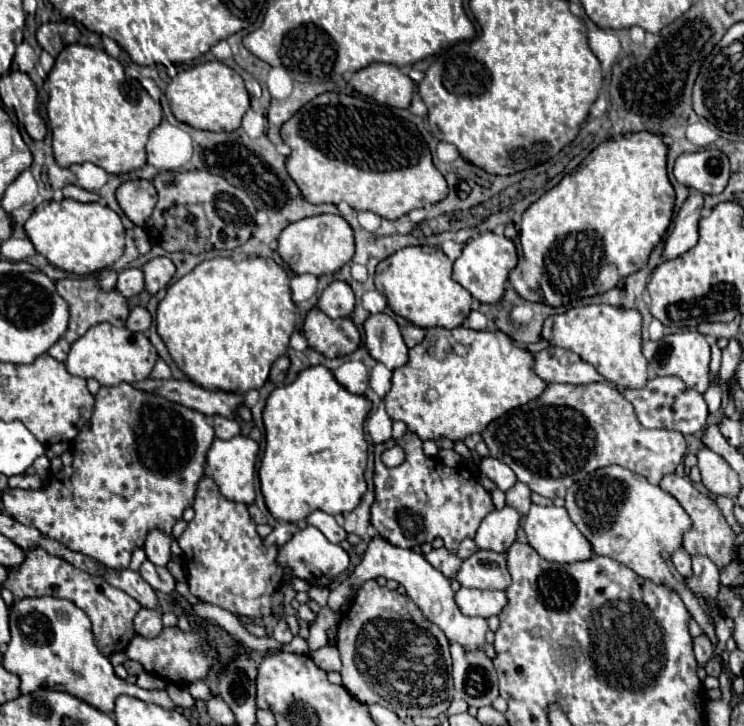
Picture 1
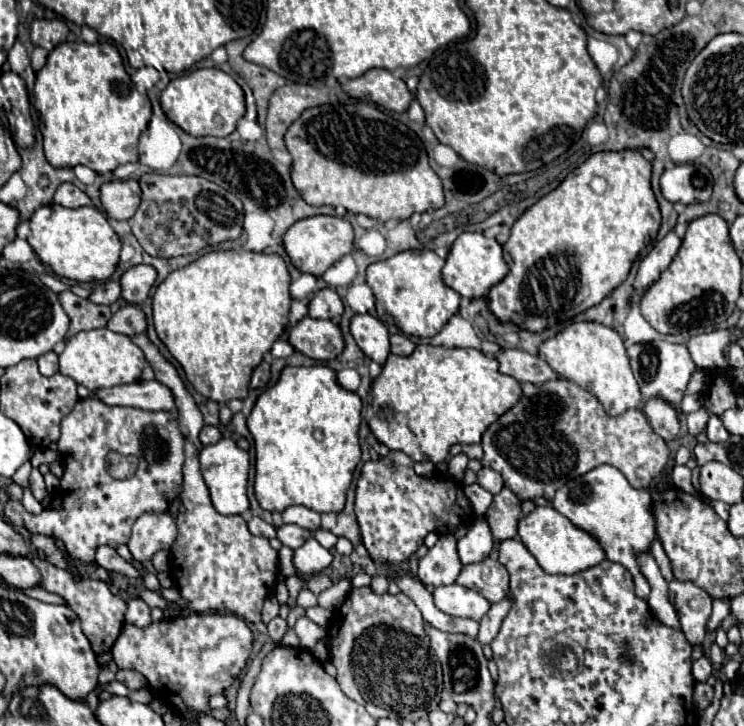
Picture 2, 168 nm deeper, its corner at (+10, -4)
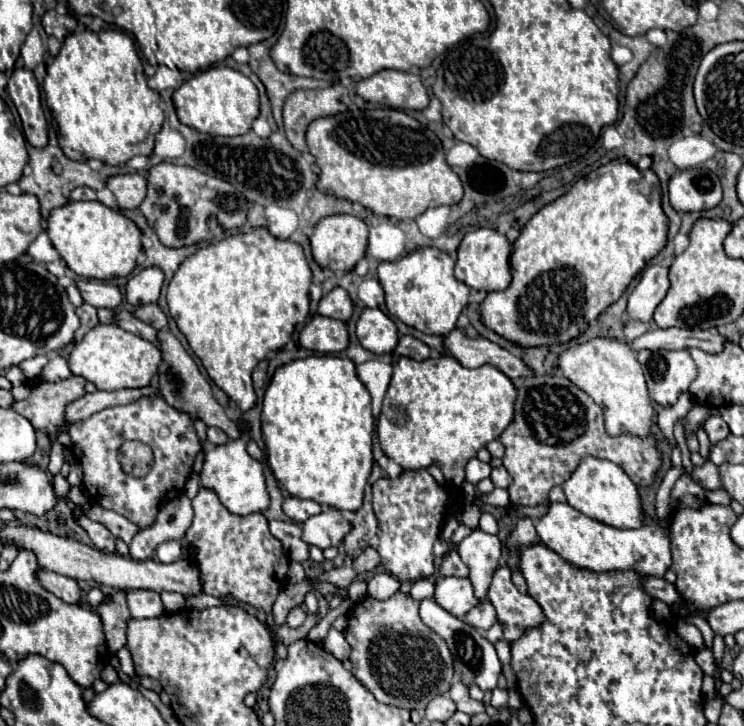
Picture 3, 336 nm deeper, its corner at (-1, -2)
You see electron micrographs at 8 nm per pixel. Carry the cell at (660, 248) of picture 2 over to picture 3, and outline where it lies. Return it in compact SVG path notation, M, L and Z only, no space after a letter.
M646 266L642 280L628 298L628 308L626 308L628 320L650 322L656 306L662 302L668 288L670 288L668 270L660 266Z

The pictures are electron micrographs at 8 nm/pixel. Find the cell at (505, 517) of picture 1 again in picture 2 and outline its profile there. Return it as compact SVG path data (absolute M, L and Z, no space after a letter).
M483 516L475 518L469 532L457 542L457 552L459 552L459 558L463 564L473 564L473 562L485 560L489 556L491 548L493 548L493 534Z

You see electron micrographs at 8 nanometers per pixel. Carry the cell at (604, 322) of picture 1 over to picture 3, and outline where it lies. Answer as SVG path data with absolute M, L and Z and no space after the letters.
M594 338L586 344L578 344L562 352L560 356L562 374L584 390L596 404L604 408L604 424L610 436L632 434L632 436L648 436L652 432L652 400L648 396L646 380L642 368L636 360L636 352L624 340L610 338Z

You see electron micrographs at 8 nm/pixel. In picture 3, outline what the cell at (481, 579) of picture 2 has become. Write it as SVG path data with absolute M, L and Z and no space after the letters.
M508 566L498 568L488 590L488 600L498 612L498 622L502 624L504 640L508 644L516 642L524 632L544 622L540 604L532 596L518 592L518 588L510 582L510 574Z

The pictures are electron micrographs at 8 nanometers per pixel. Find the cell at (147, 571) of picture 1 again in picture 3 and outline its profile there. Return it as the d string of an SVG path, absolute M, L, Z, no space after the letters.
M76 518L78 524L88 532L92 544L102 550L102 552L114 552L116 546L114 546L114 536L110 534L110 530L98 522L92 522L90 518Z

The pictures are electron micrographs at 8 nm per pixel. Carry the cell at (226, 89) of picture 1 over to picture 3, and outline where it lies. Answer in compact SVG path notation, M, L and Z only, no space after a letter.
M212 66L204 72L194 74L190 80L186 80L174 92L174 106L176 106L178 120L184 126L196 128L198 132L212 134L212 136L246 134L260 112L258 88L242 72L226 66Z

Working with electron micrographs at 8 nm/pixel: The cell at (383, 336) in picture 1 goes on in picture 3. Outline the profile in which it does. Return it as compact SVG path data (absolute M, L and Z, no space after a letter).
M364 308L358 324L356 324L356 334L360 344L374 352L374 354L386 354L392 352L398 344L398 330L396 324L378 308Z

